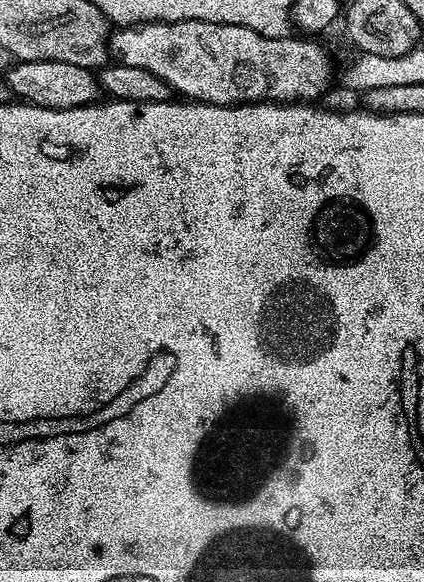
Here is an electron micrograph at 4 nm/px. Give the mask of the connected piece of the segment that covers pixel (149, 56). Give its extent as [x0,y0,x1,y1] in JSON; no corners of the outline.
[109,21,331,107]

